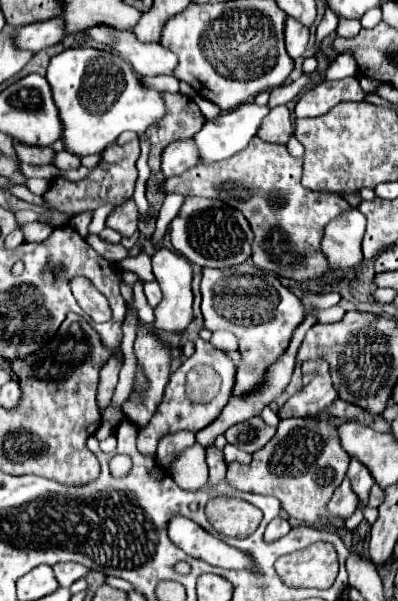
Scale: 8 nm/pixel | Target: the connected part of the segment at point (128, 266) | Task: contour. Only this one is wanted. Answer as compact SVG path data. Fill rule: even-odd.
M140 253L138 257L124 259L120 265L122 265L124 271L132 271L132 273L136 273L136 275L138 275L142 281L146 281L146 283L154 281L154 273L152 273L150 259L146 257L146 253Z

